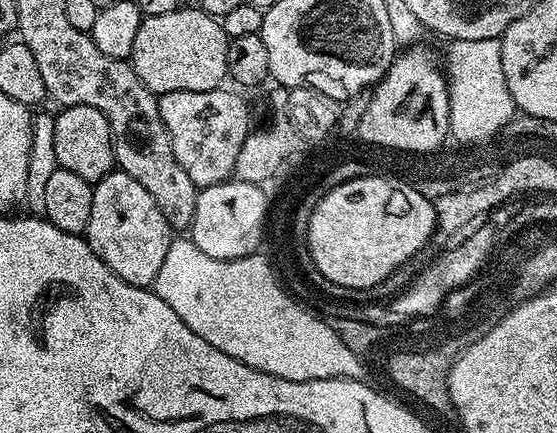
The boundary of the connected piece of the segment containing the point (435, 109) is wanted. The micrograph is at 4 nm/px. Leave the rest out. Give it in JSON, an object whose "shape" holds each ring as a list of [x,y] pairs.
{"shape":[[[419,47],[411,48],[408,53],[399,52],[390,70],[380,78],[367,100],[367,111],[359,123],[357,140],[363,137],[380,142],[380,150],[390,151],[393,145],[409,146],[409,149],[430,149],[437,145],[439,138],[447,138],[450,132],[450,86],[448,78],[430,53]]]}

